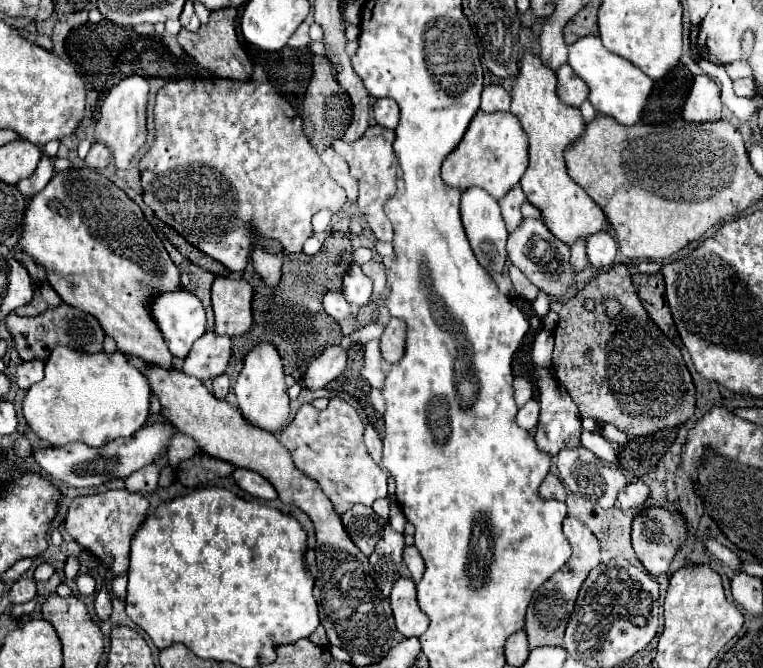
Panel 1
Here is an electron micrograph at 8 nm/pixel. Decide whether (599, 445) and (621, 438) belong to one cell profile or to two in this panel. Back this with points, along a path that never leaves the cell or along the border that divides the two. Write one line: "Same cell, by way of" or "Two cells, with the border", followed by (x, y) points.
Two cells, with the border (600, 432), (601, 435), (604, 436), (604, 438), (606, 438), (606, 440), (609, 440), (618, 449)

